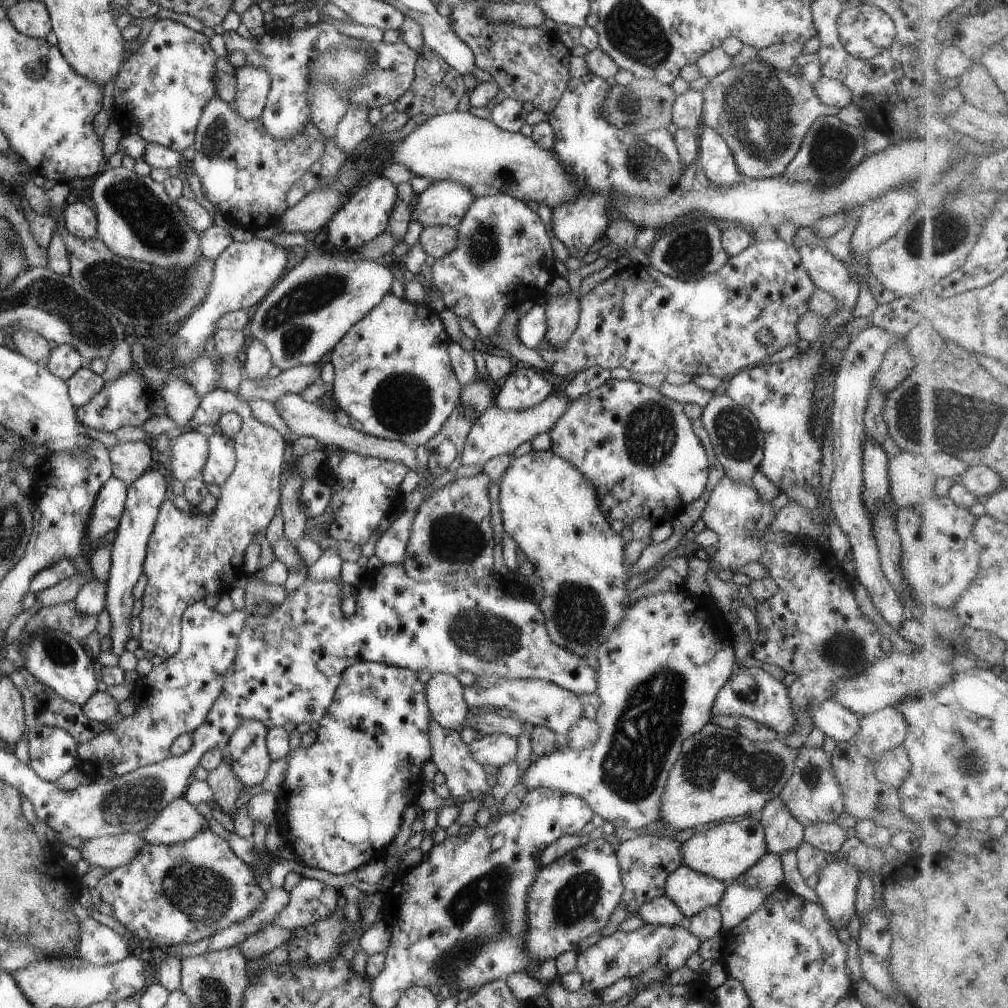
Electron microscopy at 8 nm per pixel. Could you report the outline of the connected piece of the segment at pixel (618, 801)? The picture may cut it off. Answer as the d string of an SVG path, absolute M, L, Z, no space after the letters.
M681 587L677 592L660 591L647 597L642 597L636 602L629 605L624 617L620 624L616 626L616 630L608 636L606 642L603 642L597 652L599 666L597 669L598 674L598 690L596 693L600 697L600 706L598 706L595 721L600 726L600 734L598 740L590 746L590 748L571 749L564 745L558 748L556 752L541 756L540 758L532 761L532 764L525 770L520 772L518 783L523 784L524 788L528 791L538 787L548 787L558 789L568 794L576 794L580 798L584 798L590 808L593 810L594 815L602 816L604 820L612 822L615 828L632 828L632 830L640 830L650 826L652 822L660 819L660 802L662 802L662 794L666 788L670 770L674 766L674 762L678 760L679 754L682 754L682 744L686 738L690 738L696 734L698 730L702 730L702 726L706 726L711 722L710 712L714 706L714 698L718 691L729 681L732 676L734 666L737 666L734 656L733 638L728 623L725 621L724 614L716 608L710 610L702 610L700 602L696 602L696 595L688 591L686 588Z

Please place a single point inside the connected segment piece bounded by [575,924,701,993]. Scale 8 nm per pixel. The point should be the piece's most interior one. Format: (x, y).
(621, 954)

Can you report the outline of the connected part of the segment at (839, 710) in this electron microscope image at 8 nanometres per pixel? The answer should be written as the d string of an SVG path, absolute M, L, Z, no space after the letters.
M834 700L820 702L818 706L808 706L810 718L825 736L837 742L852 741L860 728L860 717Z

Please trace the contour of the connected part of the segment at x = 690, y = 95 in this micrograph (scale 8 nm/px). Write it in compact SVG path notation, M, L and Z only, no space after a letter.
M689 89L685 94L675 97L672 119L678 128L694 130L700 124L704 102L702 91Z

